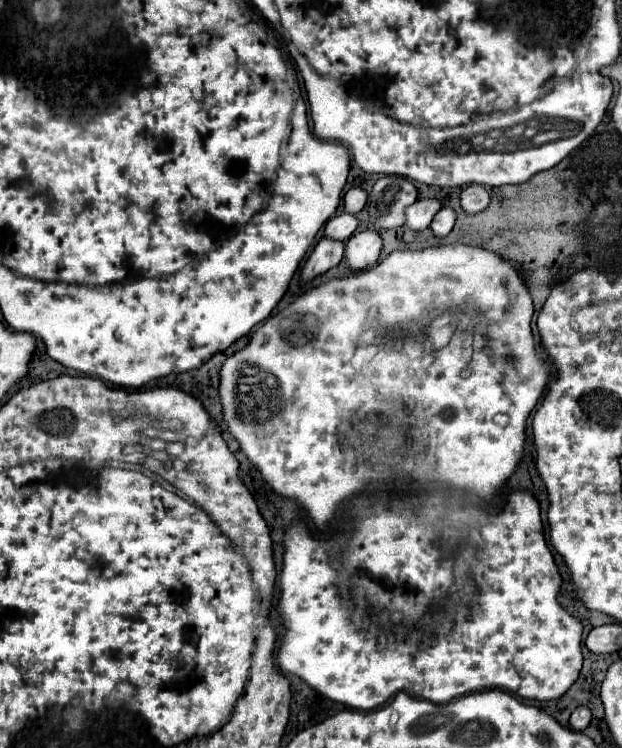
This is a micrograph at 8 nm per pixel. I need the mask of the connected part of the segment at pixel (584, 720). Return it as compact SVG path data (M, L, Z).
M577 707L573 713L571 713L571 727L575 729L575 731L581 731L581 729L585 729L587 725L589 725L589 721L591 721L591 711L587 709L587 707Z

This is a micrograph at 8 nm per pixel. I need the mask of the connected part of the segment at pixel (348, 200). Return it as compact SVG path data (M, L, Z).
M351 187L351 189L345 193L343 201L345 201L345 211L357 215L357 213L365 207L365 203L367 203L367 193L365 193L365 189L361 189L361 187Z

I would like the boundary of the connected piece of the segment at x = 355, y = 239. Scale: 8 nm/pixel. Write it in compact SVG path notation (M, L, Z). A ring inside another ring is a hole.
M367 229L353 235L345 243L345 261L349 263L349 269L359 271L369 265L375 265L379 259L381 247L383 247L383 239L377 231Z

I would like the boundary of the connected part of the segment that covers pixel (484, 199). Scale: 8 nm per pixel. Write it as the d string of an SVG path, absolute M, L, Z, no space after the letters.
M475 183L469 185L467 189L463 189L463 193L461 193L461 207L465 213L471 213L471 215L481 213L489 205L489 201L491 201L489 191Z

